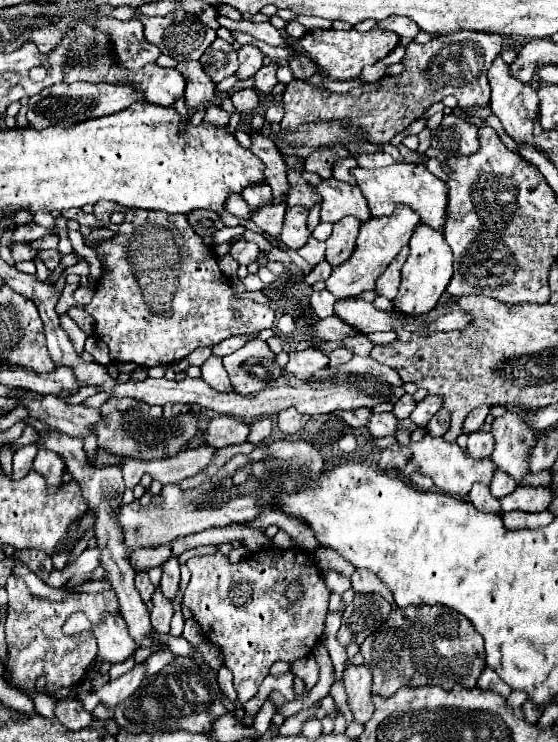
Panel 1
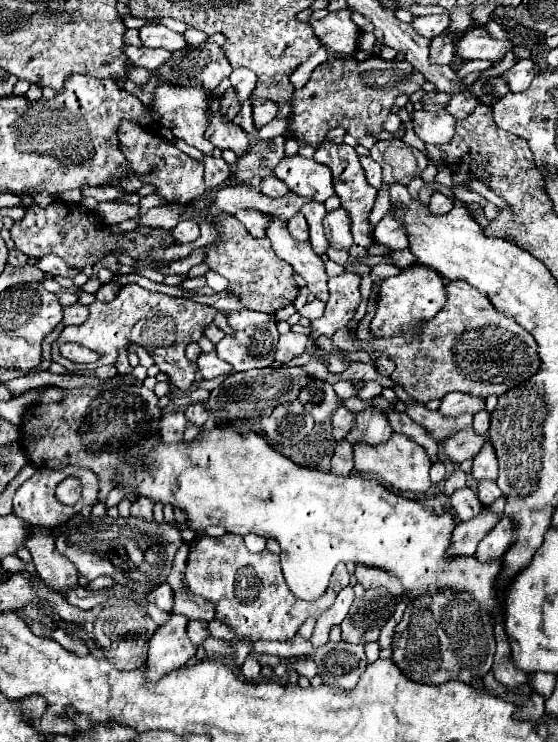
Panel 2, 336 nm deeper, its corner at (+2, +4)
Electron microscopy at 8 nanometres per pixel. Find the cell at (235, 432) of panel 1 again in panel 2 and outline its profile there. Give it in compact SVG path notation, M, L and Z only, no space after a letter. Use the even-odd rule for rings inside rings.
M174 410L174 412L162 412L160 414L162 442L166 442L166 444L180 442L184 436L184 428L186 428L186 416L182 412Z

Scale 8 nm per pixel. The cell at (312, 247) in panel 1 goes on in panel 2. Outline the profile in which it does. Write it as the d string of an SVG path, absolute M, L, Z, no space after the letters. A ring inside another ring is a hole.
M296 214L288 220L288 230L292 236L296 236L298 242L306 242L308 240L308 224L304 220L304 214Z

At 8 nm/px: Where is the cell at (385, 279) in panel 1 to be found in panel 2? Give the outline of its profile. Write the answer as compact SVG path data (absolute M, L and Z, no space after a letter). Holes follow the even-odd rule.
M386 214L374 228L374 240L378 244L386 244L392 250L408 248L408 234L404 232L404 224L396 220L394 214Z

